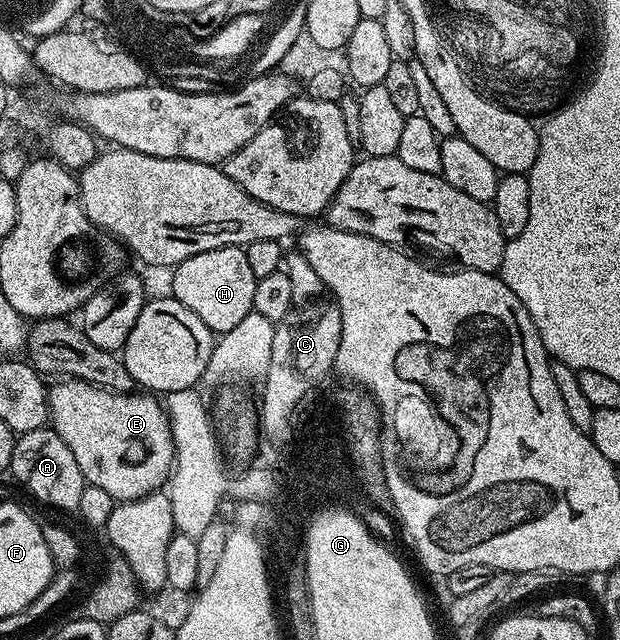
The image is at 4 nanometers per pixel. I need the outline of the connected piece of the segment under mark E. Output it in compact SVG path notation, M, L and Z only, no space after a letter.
M65 377L55 383L48 391L48 423L71 449L89 486L104 489L115 501L125 501L152 495L169 480L176 458L174 438L169 414L153 394L109 391Z

